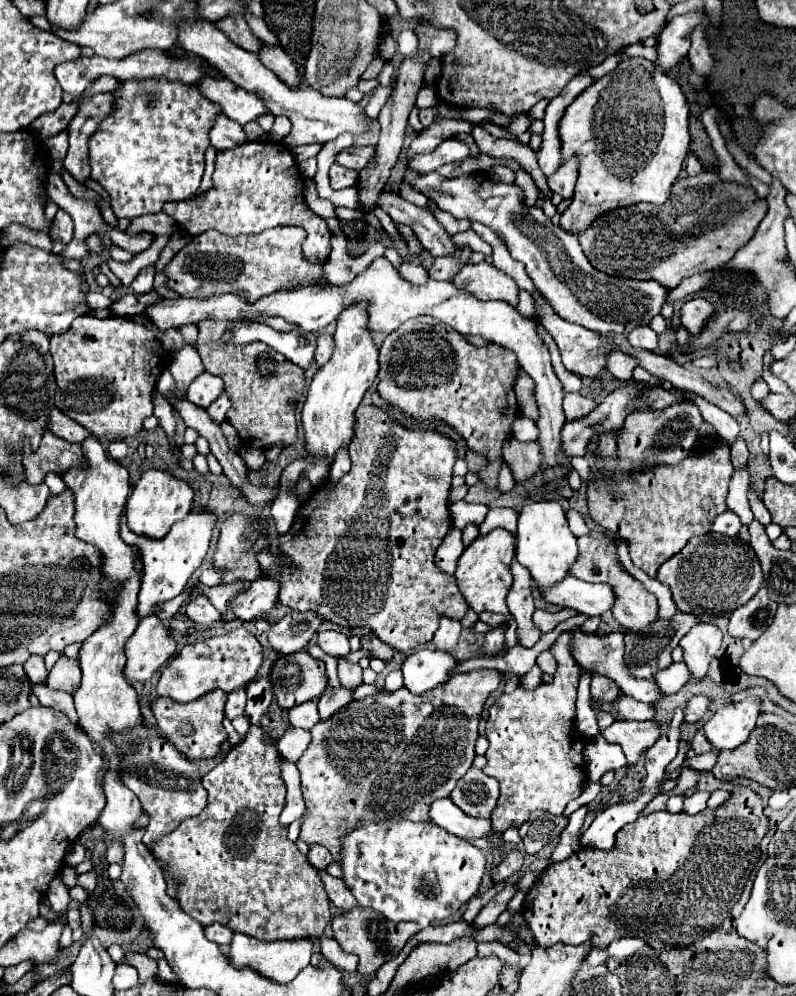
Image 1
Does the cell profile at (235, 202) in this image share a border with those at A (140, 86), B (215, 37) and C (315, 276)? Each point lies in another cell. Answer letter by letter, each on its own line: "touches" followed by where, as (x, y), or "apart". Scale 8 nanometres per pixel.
A: touches (174, 200)
B: touches (286, 146)
C: touches (254, 233)

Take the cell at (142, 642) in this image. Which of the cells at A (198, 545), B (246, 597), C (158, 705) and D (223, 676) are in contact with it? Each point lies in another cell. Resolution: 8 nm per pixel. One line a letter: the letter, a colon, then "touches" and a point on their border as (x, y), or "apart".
A: touches (147, 615)
B: apart
C: apart
D: touches (167, 662)

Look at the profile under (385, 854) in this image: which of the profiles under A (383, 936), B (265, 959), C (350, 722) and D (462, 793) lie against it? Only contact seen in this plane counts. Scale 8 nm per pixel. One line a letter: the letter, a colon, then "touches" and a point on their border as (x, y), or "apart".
A: touches (387, 917)
B: apart
C: touches (374, 821)
D: apart

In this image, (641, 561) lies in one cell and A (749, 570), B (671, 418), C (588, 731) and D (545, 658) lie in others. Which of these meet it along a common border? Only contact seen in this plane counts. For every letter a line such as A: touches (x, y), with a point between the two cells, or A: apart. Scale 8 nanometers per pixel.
A: touches (680, 550)
B: touches (646, 466)
C: apart
D: apart

